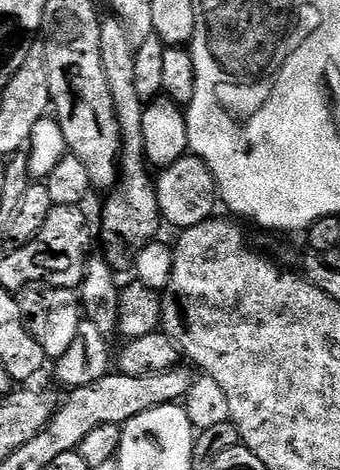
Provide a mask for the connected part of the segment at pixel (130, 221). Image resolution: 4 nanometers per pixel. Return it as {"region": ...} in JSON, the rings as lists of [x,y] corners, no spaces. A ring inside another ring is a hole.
{"region":[[[114,16],[104,17],[101,21],[101,65],[105,67],[105,84],[109,84],[109,96],[113,96],[113,108],[117,112],[117,124],[123,137],[123,149],[119,151],[119,177],[106,195],[107,203],[103,206],[103,223],[97,226],[97,238],[103,241],[102,257],[116,272],[130,271],[134,267],[137,256],[151,242],[160,237],[161,215],[157,204],[157,192],[152,175],[147,175],[149,163],[143,154],[143,137],[141,136],[141,116],[145,103],[137,96],[135,65],[135,48],[129,44],[129,32]]]}

